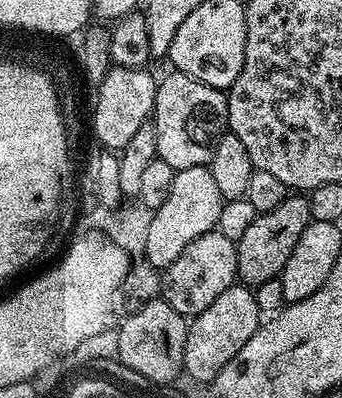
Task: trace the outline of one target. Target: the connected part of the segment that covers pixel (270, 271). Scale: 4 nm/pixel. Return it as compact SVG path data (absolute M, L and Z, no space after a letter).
M289 193L282 205L274 205L274 209L259 212L246 233L235 240L239 282L254 289L262 285L262 281L280 276L286 261L290 261L290 253L294 253L294 245L298 245L298 237L302 237L302 229L309 227L313 221L307 198L300 193Z

